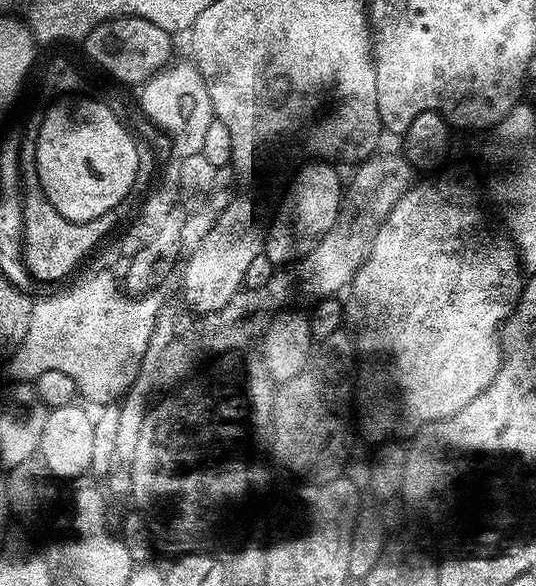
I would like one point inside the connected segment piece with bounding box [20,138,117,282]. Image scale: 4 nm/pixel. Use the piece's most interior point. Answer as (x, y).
(53, 246)

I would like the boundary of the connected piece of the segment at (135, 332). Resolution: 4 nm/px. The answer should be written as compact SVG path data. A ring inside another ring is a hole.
M108 272L79 276L71 281L73 284L68 290L33 303L29 329L19 346L7 357L6 372L13 381L28 382L46 369L60 370L73 379L77 393L87 403L103 406L117 401L133 384L162 304L153 293L141 297L124 293L119 281Z

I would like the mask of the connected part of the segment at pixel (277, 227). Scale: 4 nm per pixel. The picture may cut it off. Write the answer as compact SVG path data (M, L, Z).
M328 162L305 164L308 164L305 168L295 169L296 177L280 204L280 213L273 224L271 221L264 237L263 255L273 266L287 265L301 254L309 252L342 216L342 180L340 184L339 174L332 169L335 167Z

